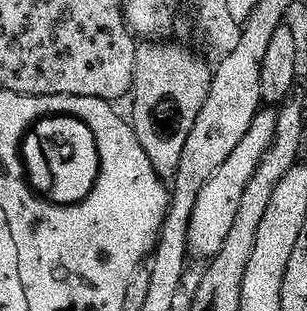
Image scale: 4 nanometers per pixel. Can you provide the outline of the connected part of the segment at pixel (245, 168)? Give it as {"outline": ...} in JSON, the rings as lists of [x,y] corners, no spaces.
{"outline":[[[261,109],[254,117],[250,129],[246,129],[246,137],[242,137],[241,143],[234,148],[234,153],[226,157],[218,173],[214,173],[214,177],[210,177],[210,181],[202,189],[192,218],[190,239],[193,244],[219,245],[224,242],[226,233],[230,233],[230,225],[234,225],[234,213],[238,213],[238,204],[242,201],[242,193],[246,191],[246,185],[250,183],[250,177],[254,175],[254,169],[262,161],[266,149],[270,149],[272,144],[276,132],[276,116],[275,110]]]}

